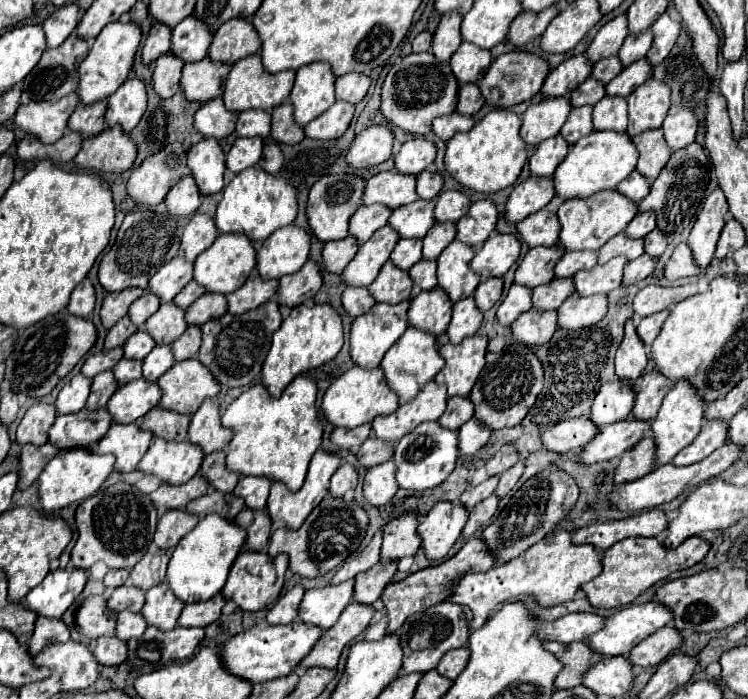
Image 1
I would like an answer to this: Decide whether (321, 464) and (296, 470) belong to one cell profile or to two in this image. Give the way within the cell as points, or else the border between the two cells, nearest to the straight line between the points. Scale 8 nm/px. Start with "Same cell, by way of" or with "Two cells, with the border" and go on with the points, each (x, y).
Two cells, with the border (272, 483), (282, 482), (286, 489), (298, 492), (303, 487), (305, 478), (308, 476), (308, 467), (313, 454), (320, 449)

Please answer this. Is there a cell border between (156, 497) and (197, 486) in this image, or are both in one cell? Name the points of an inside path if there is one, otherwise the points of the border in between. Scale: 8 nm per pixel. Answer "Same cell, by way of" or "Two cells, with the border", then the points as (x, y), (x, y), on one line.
Same cell, by way of (176, 491)

